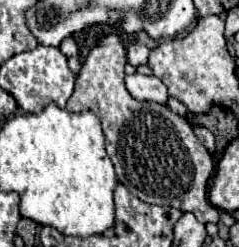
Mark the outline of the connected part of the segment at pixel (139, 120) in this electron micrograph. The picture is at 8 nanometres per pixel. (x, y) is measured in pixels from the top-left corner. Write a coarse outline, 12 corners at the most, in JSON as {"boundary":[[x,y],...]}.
{"boundary":[[99,36],[69,112],[101,118],[117,180],[147,204],[219,222],[213,160],[187,118],[125,88]]}

